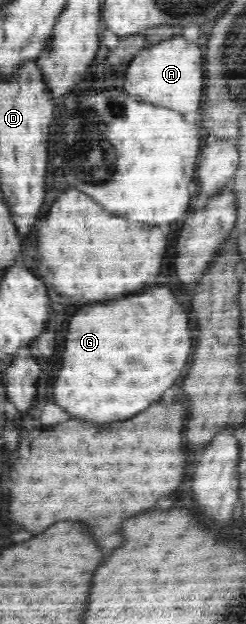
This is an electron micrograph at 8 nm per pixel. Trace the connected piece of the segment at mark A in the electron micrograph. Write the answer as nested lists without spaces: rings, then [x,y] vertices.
[[[172,37],[165,43],[151,45],[149,49],[143,49],[137,57],[132,59],[122,79],[125,79],[123,91],[133,95],[137,101],[163,105],[179,113],[197,111],[201,105],[203,79],[205,79],[201,47],[195,43],[189,43],[183,37]]]

